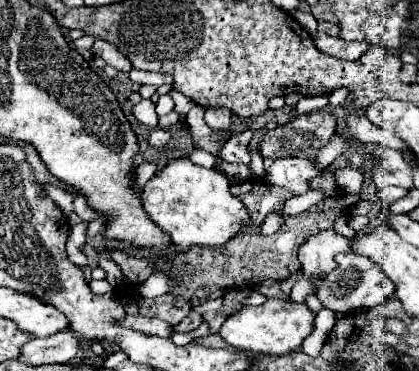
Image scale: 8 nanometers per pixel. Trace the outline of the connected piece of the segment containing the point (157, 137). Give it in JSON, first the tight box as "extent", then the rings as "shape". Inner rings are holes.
{"extent":[149,128,171,148],"shape":[[[155,128],[155,130],[149,134],[149,144],[155,146],[155,148],[163,148],[163,146],[169,142],[169,138],[171,138],[171,134],[169,134],[167,130]]]}

